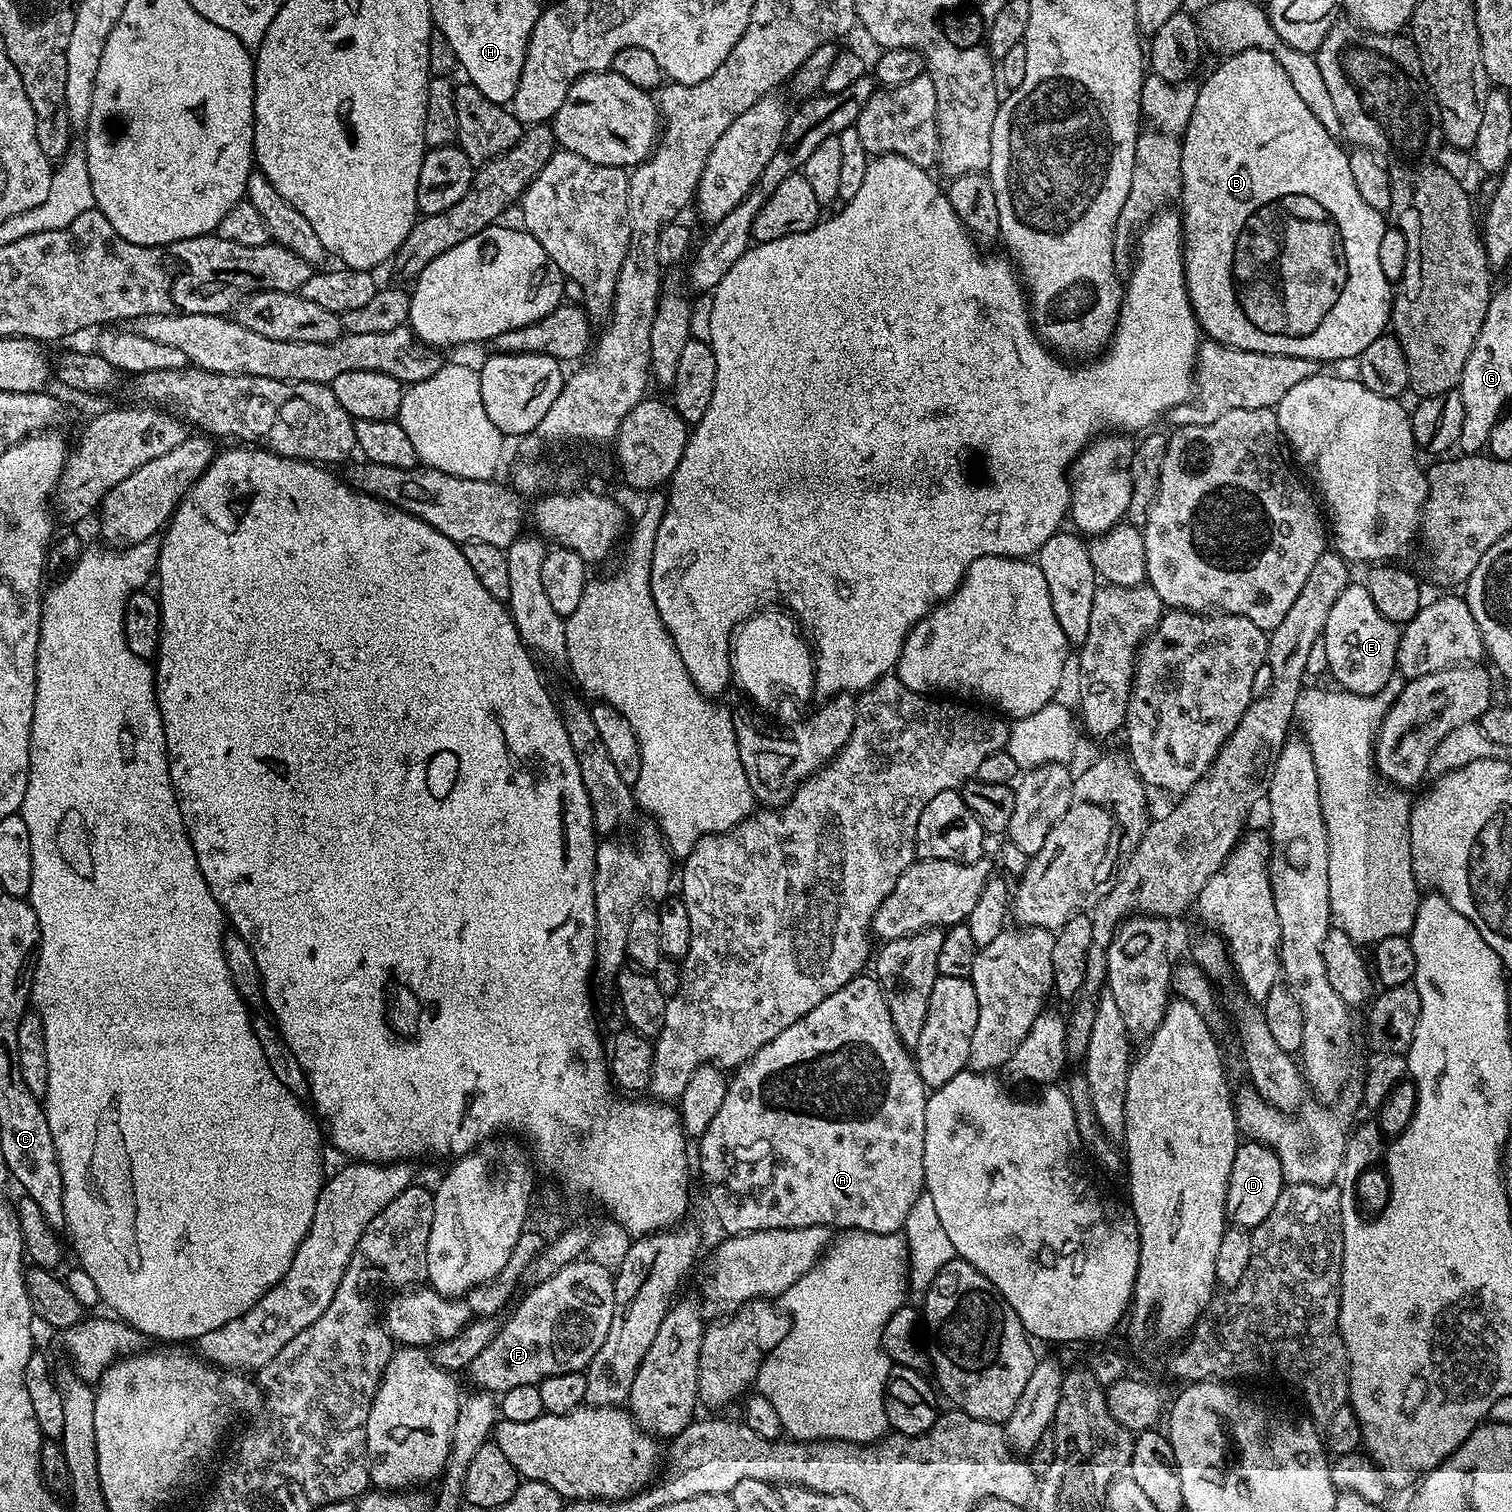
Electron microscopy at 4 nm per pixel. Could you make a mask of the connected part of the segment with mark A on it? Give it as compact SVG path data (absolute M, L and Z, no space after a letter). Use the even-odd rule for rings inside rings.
M872 974L855 976L853 980L846 982L846 986L842 986L842 990L834 990L834 994L822 998L822 1002L818 1002L818 1006L814 1006L814 1010L810 1010L805 1016L798 1018L798 1022L794 1022L794 1026L786 1026L786 1030L782 1030L782 1034L778 1034L770 1042L762 1045L745 1064L741 1064L731 1073L726 1098L722 1098L722 1106L719 1107L718 1114L714 1114L710 1126L706 1126L704 1133L698 1137L700 1172L704 1175L705 1182L708 1183L708 1200L712 1203L712 1212L716 1215L717 1222L725 1228L725 1233L728 1236L743 1236L746 1232L765 1232L766 1230L778 1230L779 1228L805 1228L806 1226L818 1226L819 1224L823 1224L829 1230L855 1230L858 1232L877 1232L878 1234L899 1233L906 1222L906 1214L910 1214L910 1206L914 1206L916 1199L925 1191L924 1143L926 1142L926 1102L928 1097L929 1093L926 1091L922 1078L916 1069L913 1053L898 1038L898 1030L894 1030L894 1022L890 1018L890 1010L884 997L884 991L880 989L880 981Z

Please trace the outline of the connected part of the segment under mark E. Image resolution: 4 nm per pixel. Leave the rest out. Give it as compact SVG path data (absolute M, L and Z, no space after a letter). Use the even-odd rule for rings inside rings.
M1352 582L1346 590L1342 590L1342 594L1338 594L1338 600L1330 609L1322 637L1322 649L1328 659L1328 668L1337 680L1335 683L1341 689L1356 695L1373 696L1386 686L1392 672L1397 671L1399 641L1397 625L1378 614L1367 587L1363 583Z

